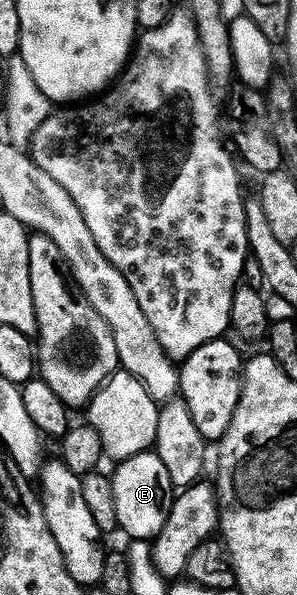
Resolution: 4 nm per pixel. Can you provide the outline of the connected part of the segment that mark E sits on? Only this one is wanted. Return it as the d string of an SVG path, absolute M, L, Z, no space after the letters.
M147 449L121 460L115 467L118 468L112 471L112 478L119 528L123 532L126 530L134 539L153 540L164 525L176 494L174 483L168 477L168 469L164 469L164 461L160 461L153 450Z

